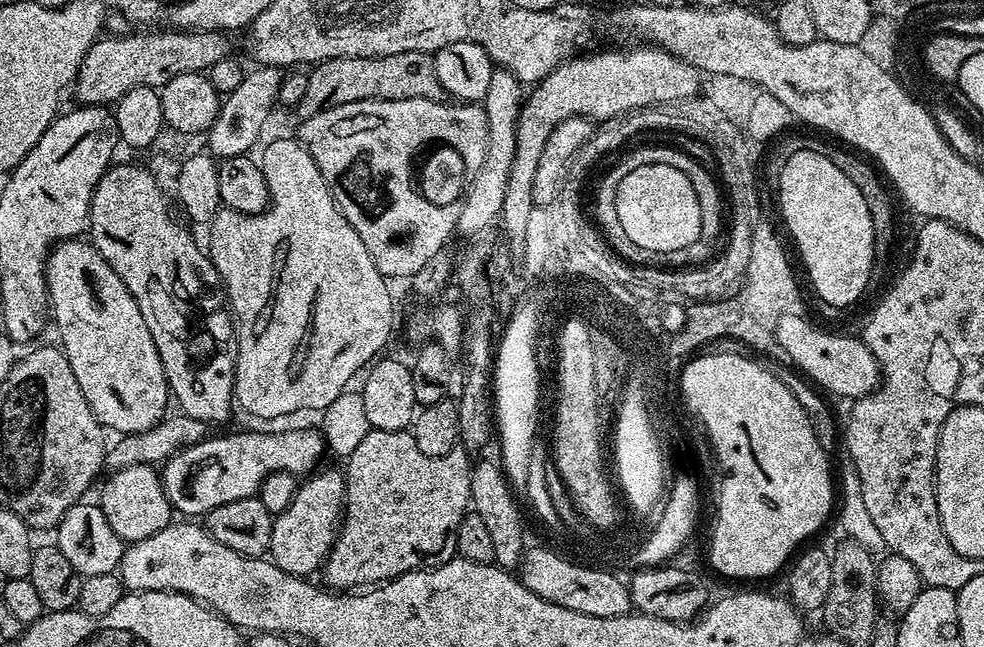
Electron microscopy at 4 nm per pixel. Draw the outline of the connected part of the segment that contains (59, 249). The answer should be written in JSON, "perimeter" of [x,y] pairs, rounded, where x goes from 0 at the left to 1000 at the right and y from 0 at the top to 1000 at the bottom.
{"perimeter":[[[85,368],[64,371],[52,385],[49,391],[46,430],[48,433],[51,488],[53,495],[54,491],[57,493],[57,513],[61,518],[60,536],[71,560],[71,572],[75,572],[75,584],[79,584],[79,598],[82,600],[87,621],[91,621],[91,634],[96,634],[96,646],[100,646],[100,652],[106,657],[107,663],[114,666],[115,662],[118,671],[152,665],[168,646],[171,624],[173,631],[173,607],[165,566],[165,553],[161,547],[161,535],[157,535],[157,522],[152,522],[152,504],[148,504],[148,491],[144,491],[144,479],[140,479],[140,467],[136,467],[132,448],[128,448],[124,430],[120,430],[120,423],[116,423],[116,417],[108,405],[108,399],[104,399],[104,393],[100,393],[97,380]]]}

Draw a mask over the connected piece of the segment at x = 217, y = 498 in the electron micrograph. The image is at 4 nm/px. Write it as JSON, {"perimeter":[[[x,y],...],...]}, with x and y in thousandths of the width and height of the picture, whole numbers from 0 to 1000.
{"perimeter":[[[320,662],[290,669],[265,665],[236,668],[233,674],[215,671],[192,692],[184,694],[165,717],[169,770],[182,796],[183,791],[187,796],[184,799],[207,801],[213,788],[230,782],[230,776],[260,767],[273,730],[291,728],[302,739],[316,731],[326,716],[324,711],[329,702],[329,674]]]}

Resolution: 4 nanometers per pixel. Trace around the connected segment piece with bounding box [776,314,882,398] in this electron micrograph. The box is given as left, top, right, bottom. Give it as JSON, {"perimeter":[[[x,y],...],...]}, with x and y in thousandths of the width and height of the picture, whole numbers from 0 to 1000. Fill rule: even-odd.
{"perimeter":[[[797,485],[789,496],[789,526],[801,543],[801,550],[822,581],[826,595],[834,594],[850,612],[873,615],[890,604],[896,577],[888,547],[878,532],[877,524],[866,519],[853,519],[852,515],[836,513],[813,488]]]}

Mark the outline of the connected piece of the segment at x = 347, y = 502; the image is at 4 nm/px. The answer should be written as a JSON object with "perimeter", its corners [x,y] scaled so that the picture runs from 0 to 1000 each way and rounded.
{"perimeter":[[[377,663],[368,679],[368,683],[361,691],[360,699],[352,706],[354,723],[349,725],[350,733],[350,796],[346,807],[346,821],[341,824],[341,835],[337,841],[337,849],[333,853],[333,861],[329,864],[327,873],[328,901],[337,912],[362,912],[367,906],[381,906],[389,903],[392,896],[399,896],[402,890],[408,890],[414,884],[419,884],[427,876],[440,876],[460,864],[463,853],[463,835],[465,813],[473,793],[477,790],[479,781],[480,759],[478,757],[480,713],[477,708],[477,694],[464,686],[456,702],[439,705],[431,702],[425,691],[425,683],[421,682],[418,666],[412,665],[401,668],[400,665]]]}

